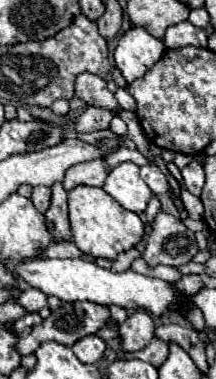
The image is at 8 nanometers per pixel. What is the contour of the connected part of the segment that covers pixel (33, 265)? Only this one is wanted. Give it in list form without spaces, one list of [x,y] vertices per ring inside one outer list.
[[[34,258],[24,260],[18,264],[16,274],[24,278],[30,286],[42,290],[48,296],[58,296],[62,302],[76,302],[76,300],[88,300],[96,304],[116,304],[130,310],[146,310],[154,316],[160,316],[164,312],[170,312],[170,304],[178,304],[178,294],[174,288],[170,288],[168,282],[136,274],[132,270],[126,270],[122,274],[116,274],[112,270],[104,270],[96,266],[94,262],[82,260],[82,258]]]

